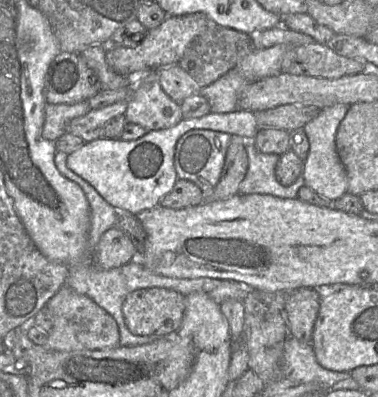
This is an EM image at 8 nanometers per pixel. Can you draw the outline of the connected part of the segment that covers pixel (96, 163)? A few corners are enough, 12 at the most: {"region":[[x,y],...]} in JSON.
{"region":[[195,119],[123,141],[101,137],[67,167],[116,210],[159,205]]}

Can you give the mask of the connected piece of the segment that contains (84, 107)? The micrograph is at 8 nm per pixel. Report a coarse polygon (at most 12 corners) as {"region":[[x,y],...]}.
{"region":[[87,101],[46,104],[44,139],[54,142],[68,122],[90,111]]}

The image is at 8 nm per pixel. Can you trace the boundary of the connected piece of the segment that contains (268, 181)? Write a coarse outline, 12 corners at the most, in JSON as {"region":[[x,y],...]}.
{"region":[[245,138],[248,168],[239,194],[292,199],[305,185],[303,172],[281,185],[275,175],[280,156],[258,151]]}

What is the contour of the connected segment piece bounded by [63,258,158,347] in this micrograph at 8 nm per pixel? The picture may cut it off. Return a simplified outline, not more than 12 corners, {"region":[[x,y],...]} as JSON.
{"region":[[84,259],[63,286],[92,299],[119,329],[119,346],[150,343],[133,335],[122,305],[130,293],[120,267],[104,270]]}

